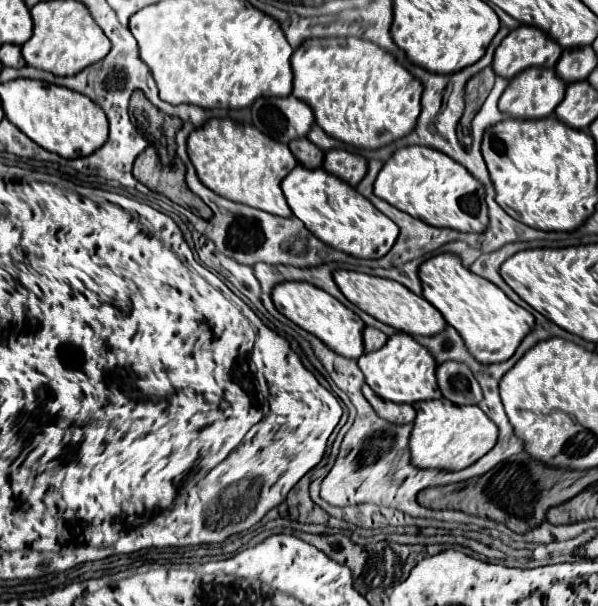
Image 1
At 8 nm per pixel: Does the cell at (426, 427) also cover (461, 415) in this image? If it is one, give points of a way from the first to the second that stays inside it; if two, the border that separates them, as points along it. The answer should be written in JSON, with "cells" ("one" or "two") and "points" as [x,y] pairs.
{"cells":"one","points":[[438,428]]}

